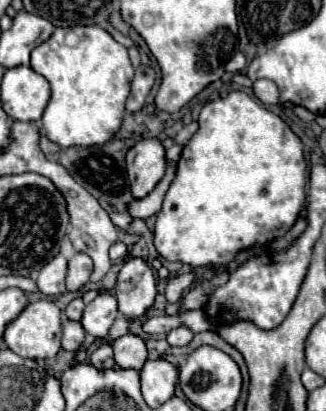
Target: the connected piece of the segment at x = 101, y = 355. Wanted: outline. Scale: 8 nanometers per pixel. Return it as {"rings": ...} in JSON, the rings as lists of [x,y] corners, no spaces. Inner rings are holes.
{"rings":[[[101,345],[97,351],[93,351],[91,365],[97,367],[97,369],[111,369],[111,367],[115,367],[111,345]]]}

